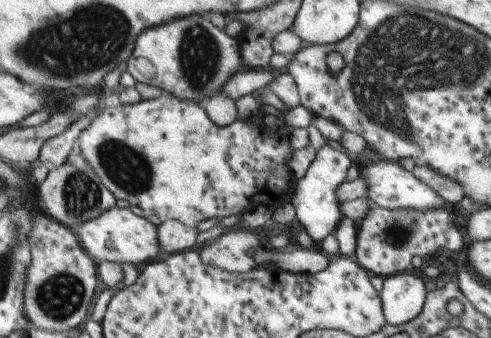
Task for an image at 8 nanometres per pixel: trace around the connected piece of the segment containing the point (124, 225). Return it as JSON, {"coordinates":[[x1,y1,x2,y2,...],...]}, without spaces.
{"coordinates":[[115,206,115,208,111,208,111,210,108,210,105,214,101,214,99,218,95,218,95,220,91,220,91,222,85,222,85,224,79,224,73,231,78,236,83,248,99,262,109,261,121,264,130,262,131,265,135,265,143,264,143,262,153,263,164,257,161,242,159,242,159,228,149,222,149,220,146,220,146,218,133,214,129,208,122,209]]}

